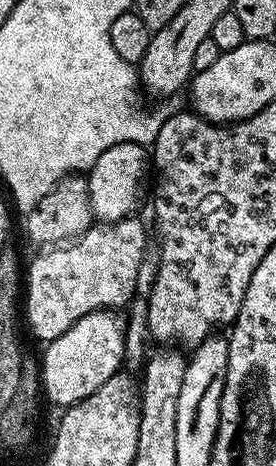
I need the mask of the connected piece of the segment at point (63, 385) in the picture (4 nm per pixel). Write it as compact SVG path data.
M118 310L90 311L88 315L81 317L72 327L65 329L65 333L61 333L61 337L50 340L46 344L47 352L43 355L44 393L59 406L59 409L71 407L74 403L80 403L85 397L97 393L97 389L101 389L101 385L105 385L105 381L109 381L109 377L120 374L125 363L123 350L126 336L125 319Z

